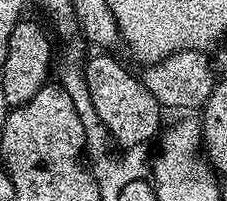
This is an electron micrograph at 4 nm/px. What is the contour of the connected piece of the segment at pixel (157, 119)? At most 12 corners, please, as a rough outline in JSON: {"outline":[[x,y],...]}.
{"outline":[[114,54],[84,64],[92,106],[122,150],[149,145],[162,105]]}

